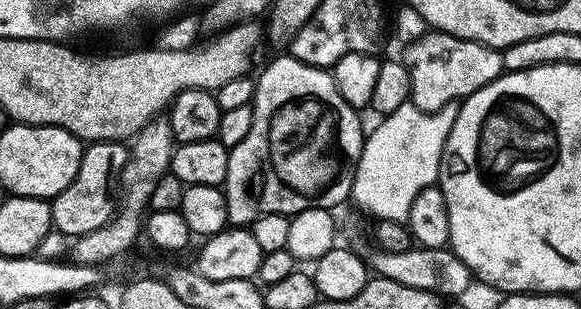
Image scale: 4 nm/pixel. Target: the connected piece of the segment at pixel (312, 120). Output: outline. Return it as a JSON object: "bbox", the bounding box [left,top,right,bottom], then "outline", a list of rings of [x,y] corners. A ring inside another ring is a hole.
{"bbox":[222,54,365,226],"outline":[[[283,54],[276,60],[271,60],[263,68],[263,73],[257,76],[255,80],[255,98],[251,104],[253,110],[253,126],[249,126],[249,134],[237,142],[235,148],[229,151],[229,170],[225,174],[225,182],[222,184],[222,190],[227,199],[227,218],[232,225],[249,226],[261,214],[281,214],[282,216],[292,217],[301,210],[310,208],[334,209],[334,204],[339,204],[344,199],[350,197],[351,184],[355,181],[355,163],[359,161],[359,155],[363,149],[365,139],[365,127],[359,121],[360,113],[348,106],[345,98],[337,90],[335,80],[330,71],[322,68],[314,68],[308,64],[302,64],[300,60],[293,59],[289,54]]]}

